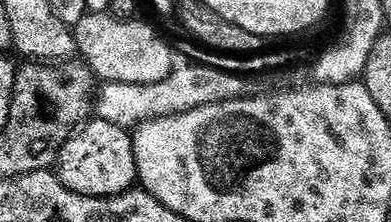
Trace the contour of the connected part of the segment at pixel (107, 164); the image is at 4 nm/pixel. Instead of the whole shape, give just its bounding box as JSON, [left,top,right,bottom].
[57,117,136,197]

